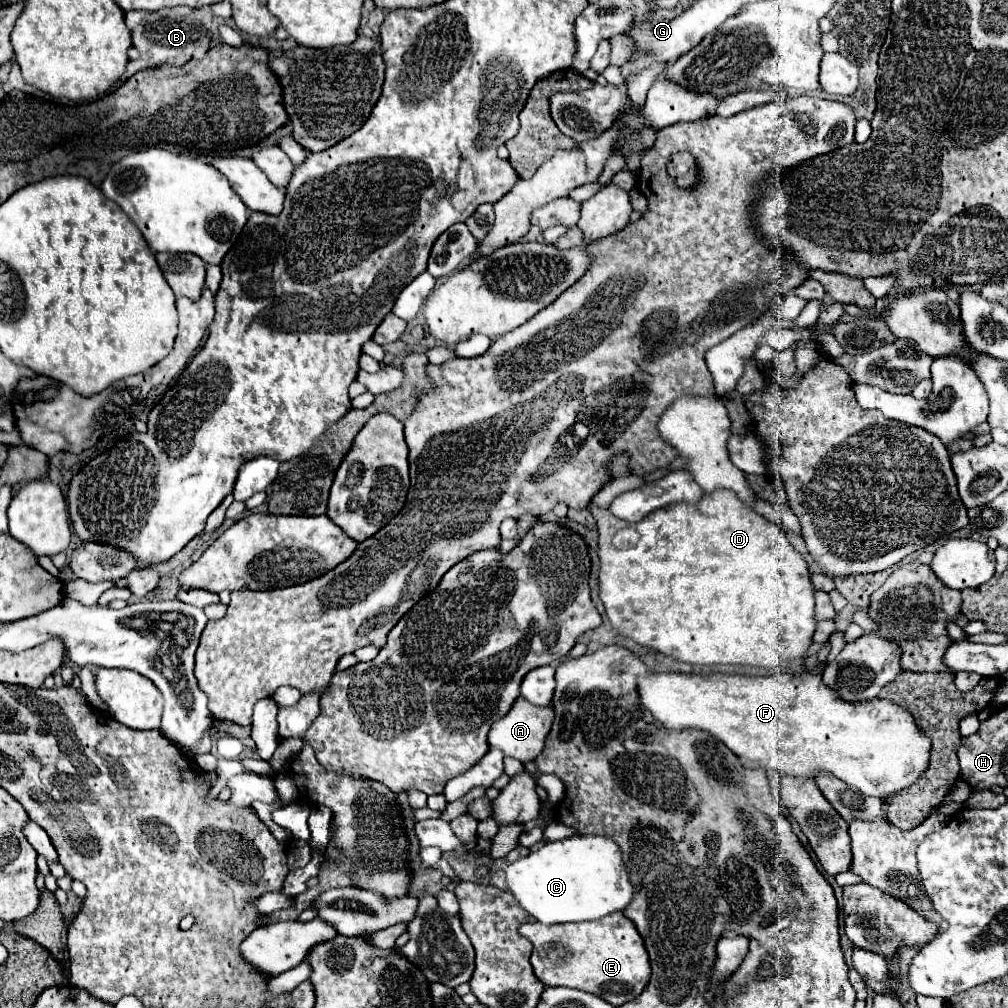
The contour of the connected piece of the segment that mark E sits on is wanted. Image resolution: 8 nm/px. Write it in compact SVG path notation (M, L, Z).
M619 911L585 923L525 923L519 933L533 943L531 965L537 979L547 987L575 987L603 997L613 1007L621 1007L639 995L649 981L651 967L643 939L633 921Z

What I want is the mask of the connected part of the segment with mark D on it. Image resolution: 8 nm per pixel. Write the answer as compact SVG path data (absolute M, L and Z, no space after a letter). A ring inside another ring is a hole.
M719 491L719 493L711 493L711 497L703 495L703 499L699 499L695 505L671 505L671 509L659 509L659 513L653 513L651 517L645 517L643 521L639 521L639 525L627 525L625 521L615 519L607 509L599 509L597 505L589 503L587 505L589 513L595 517L597 527L599 527L599 559L601 559L601 573L599 573L599 597L607 609L607 619L613 625L613 629L617 629L623 637L639 643L641 647L647 647L655 653L673 657L681 663L689 663L689 665L703 665L703 667L759 667L765 671L787 671L787 673L803 673L805 669L805 653L809 649L809 645L813 643L813 633L815 633L815 599L813 599L813 585L811 585L811 575L807 569L807 563L803 559L803 555L789 543L785 531L767 521L765 517L757 515L757 513L747 513L747 509L743 509L743 503L739 501L739 497L735 497L735 493L727 493L727 491ZM623 527L631 527L639 533L639 541L633 547L627 549L617 549L611 539L613 535L623 529Z

